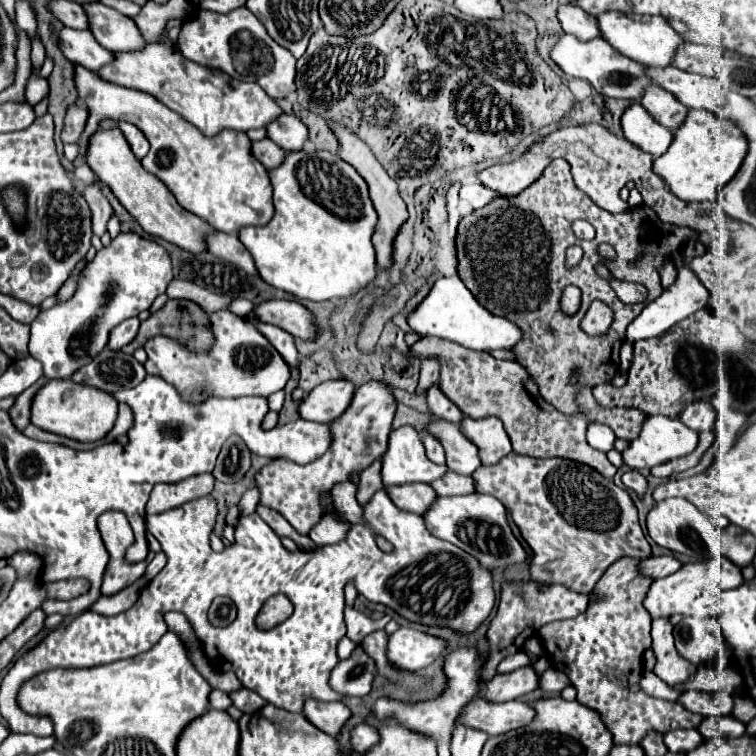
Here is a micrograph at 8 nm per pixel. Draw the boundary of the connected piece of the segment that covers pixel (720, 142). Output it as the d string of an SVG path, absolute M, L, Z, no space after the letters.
M689 110L685 122L675 130L669 150L653 160L653 172L661 176L667 188L687 202L715 200L715 190L725 186L739 170L747 154L747 140L735 124L719 120L707 110Z

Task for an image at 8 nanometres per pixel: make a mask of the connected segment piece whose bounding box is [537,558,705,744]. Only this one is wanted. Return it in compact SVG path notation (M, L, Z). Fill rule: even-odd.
M623 558L615 562L603 576L603 580L597 584L595 594L601 596L599 602L589 604L587 612L579 614L571 620L559 620L543 626L537 636L545 648L545 654L551 658L553 666L561 672L565 672L571 680L571 684L577 690L577 702L599 712L603 724L613 734L615 744L639 744L641 736L655 730L665 734L667 730L697 730L697 726L703 722L699 714L687 712L679 702L667 702L647 696L639 688L639 676L641 676L641 664L643 664L643 652L651 648L651 618L647 616L647 610L643 608L643 596L647 594L647 588L653 580L643 578L639 570L641 560Z

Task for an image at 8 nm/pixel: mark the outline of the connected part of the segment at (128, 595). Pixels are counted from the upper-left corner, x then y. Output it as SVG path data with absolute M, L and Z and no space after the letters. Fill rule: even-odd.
M137 580L135 584L127 586L125 590L113 594L113 596L99 596L89 610L97 612L97 614L103 614L103 616L113 616L113 614L125 612L127 608L131 608L135 604L137 592L141 590L141 586L145 586L145 582Z

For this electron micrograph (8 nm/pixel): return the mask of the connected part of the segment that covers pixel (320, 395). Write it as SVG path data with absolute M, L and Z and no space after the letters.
M329 380L319 386L315 386L299 404L297 412L303 420L323 422L329 424L331 420L339 418L347 404L351 404L351 396L355 392L353 384L347 384L347 380Z

